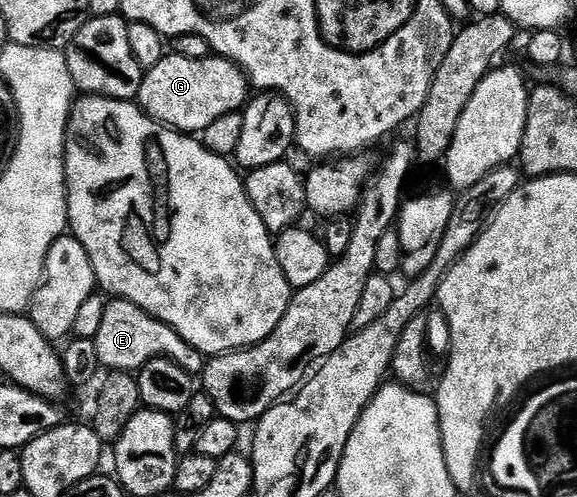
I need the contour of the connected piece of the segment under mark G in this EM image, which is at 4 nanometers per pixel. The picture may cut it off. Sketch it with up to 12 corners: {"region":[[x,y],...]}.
{"region":[[166,54],[135,98],[156,123],[202,133],[251,95],[230,59]]}

